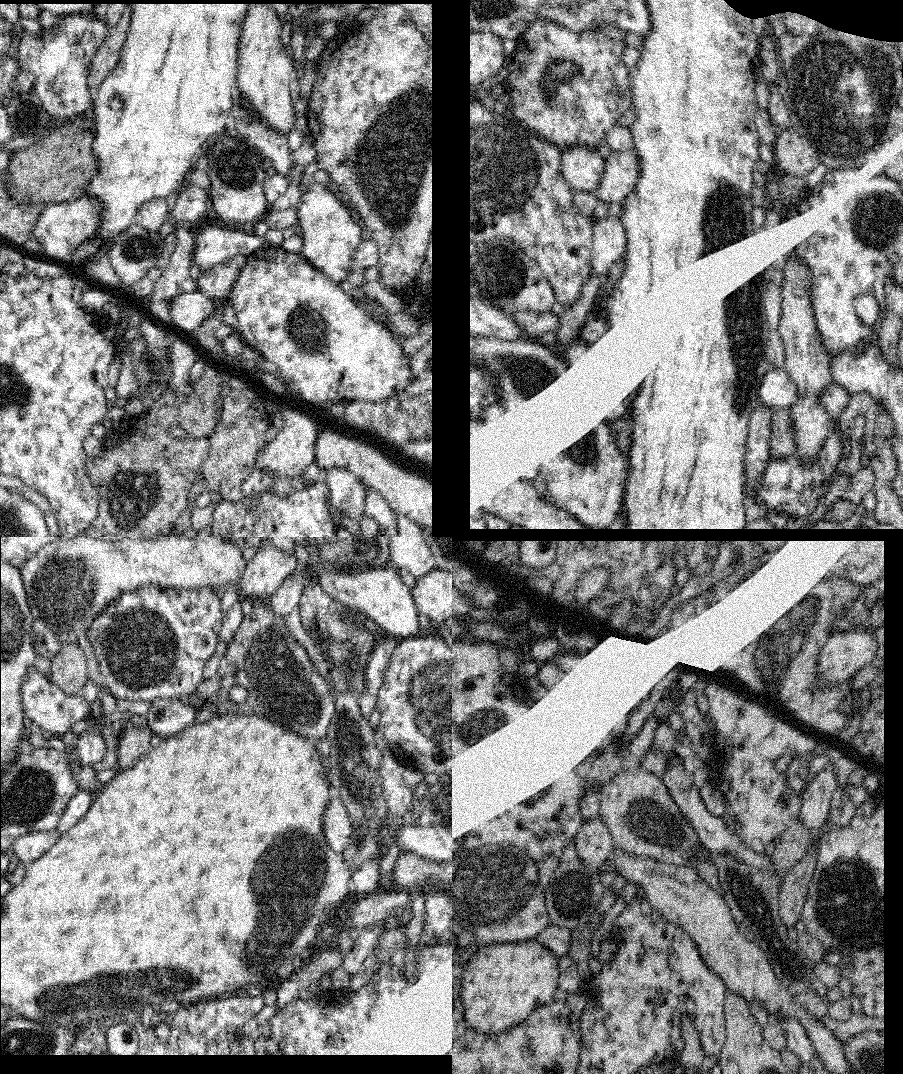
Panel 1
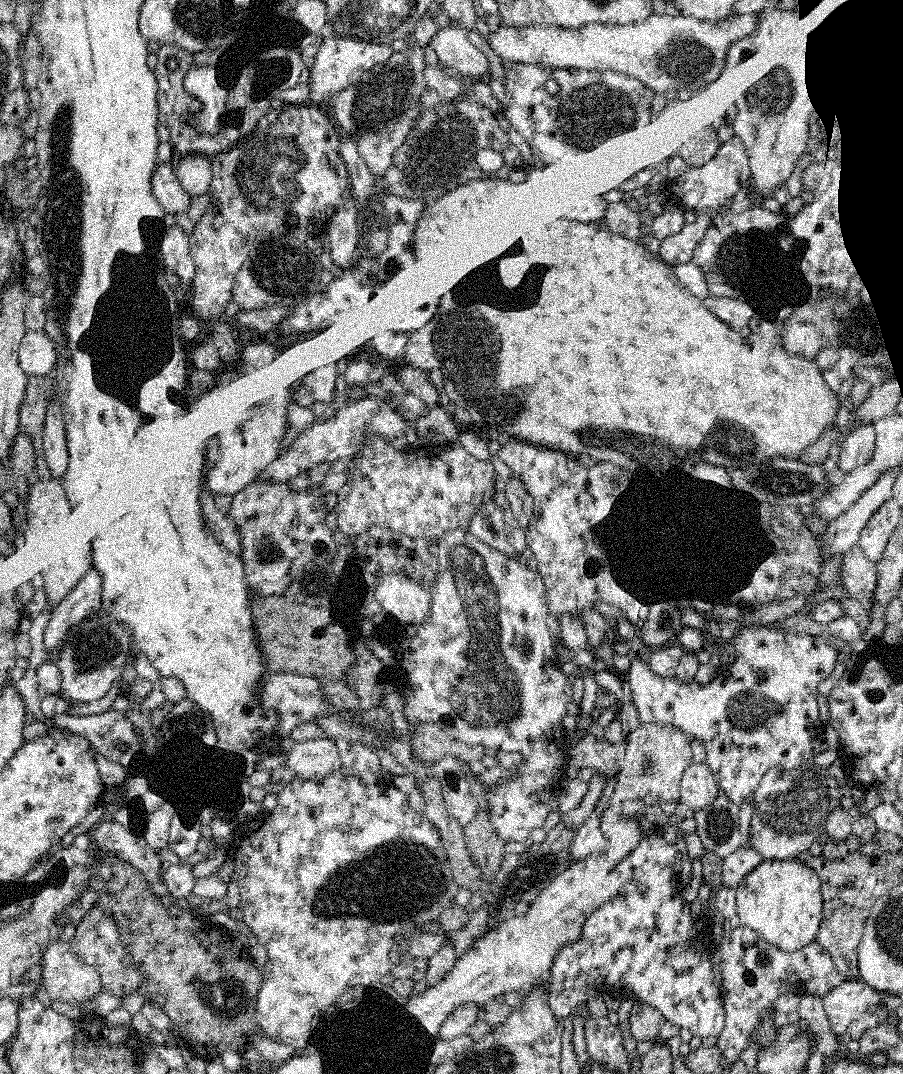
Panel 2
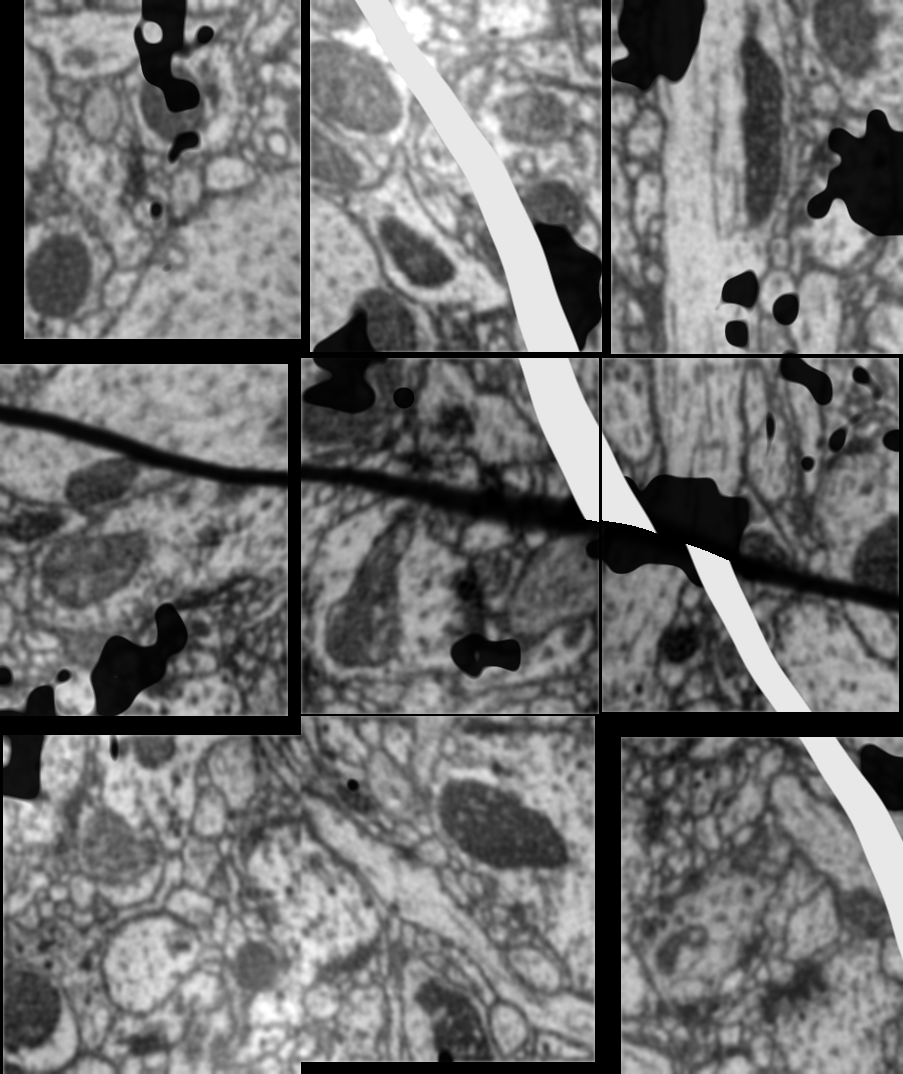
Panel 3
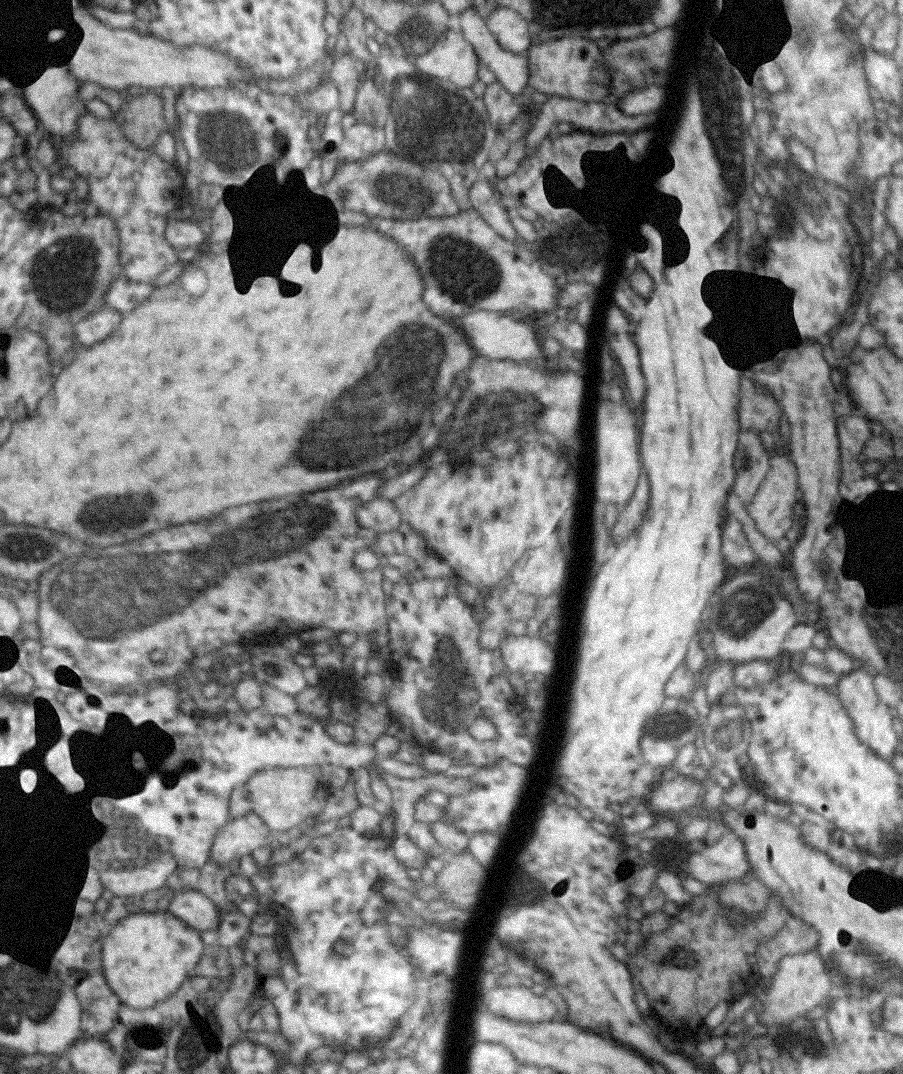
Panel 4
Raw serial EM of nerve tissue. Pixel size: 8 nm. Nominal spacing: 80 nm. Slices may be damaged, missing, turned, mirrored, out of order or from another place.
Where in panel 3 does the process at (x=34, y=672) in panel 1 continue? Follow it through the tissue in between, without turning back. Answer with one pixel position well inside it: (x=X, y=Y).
(x=105, y=181)

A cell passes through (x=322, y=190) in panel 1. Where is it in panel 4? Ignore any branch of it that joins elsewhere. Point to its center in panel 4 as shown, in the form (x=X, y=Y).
(x=873, y=727)

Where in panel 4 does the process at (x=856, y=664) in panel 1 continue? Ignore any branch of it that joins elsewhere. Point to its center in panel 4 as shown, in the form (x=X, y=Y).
(x=522, y=655)

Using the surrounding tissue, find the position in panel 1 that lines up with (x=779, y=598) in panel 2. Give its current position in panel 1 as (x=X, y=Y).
(x=452, y=612)

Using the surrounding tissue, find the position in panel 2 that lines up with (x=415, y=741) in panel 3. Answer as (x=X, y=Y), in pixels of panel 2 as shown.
(x=447, y=808)

